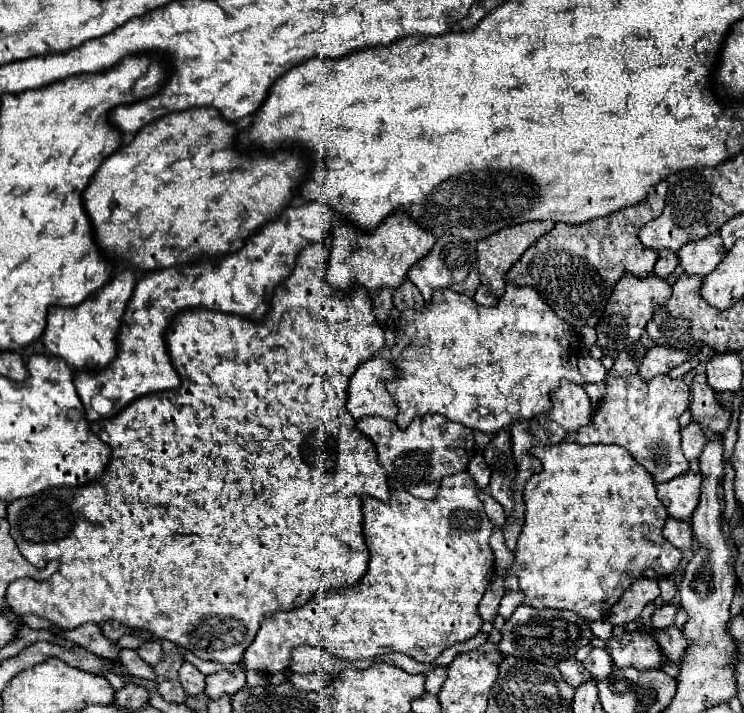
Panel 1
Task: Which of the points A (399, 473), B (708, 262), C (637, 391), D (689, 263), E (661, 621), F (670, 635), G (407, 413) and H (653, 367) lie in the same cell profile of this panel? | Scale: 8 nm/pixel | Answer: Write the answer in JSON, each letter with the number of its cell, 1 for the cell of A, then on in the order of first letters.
{"A":1,"B":2,"C":3,"D":2,"E":4,"F":5,"G":6,"H":7}

